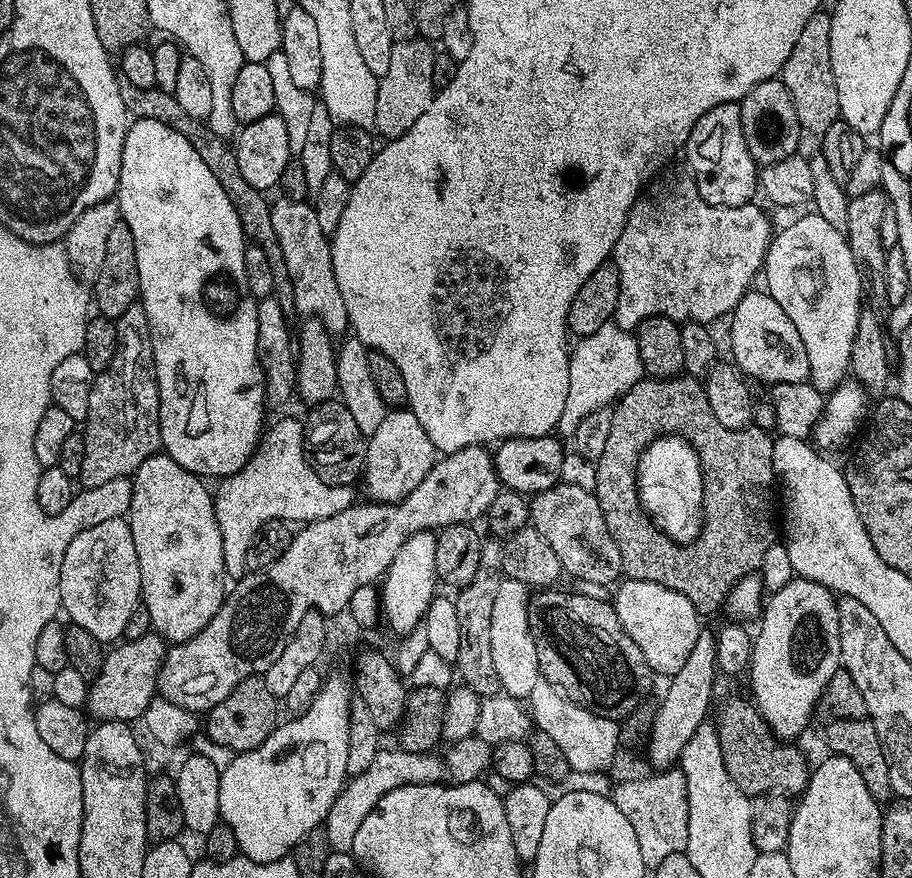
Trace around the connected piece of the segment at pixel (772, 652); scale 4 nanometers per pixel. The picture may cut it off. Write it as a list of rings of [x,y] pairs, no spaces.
[[[793,578],[782,590],[771,593],[767,597],[759,617],[760,629],[755,629],[752,642],[752,676],[751,699],[762,718],[772,728],[772,733],[781,741],[792,742],[804,732],[812,711],[817,711],[820,695],[826,690],[830,678],[841,671],[840,639],[838,638],[838,606],[837,597],[831,588],[822,586],[813,580]]]

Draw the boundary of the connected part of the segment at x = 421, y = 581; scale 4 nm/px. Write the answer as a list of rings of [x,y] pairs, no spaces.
[[[435,531],[419,532],[409,538],[398,550],[394,562],[390,562],[387,572],[382,577],[380,603],[382,616],[399,634],[407,634],[423,621],[424,614],[433,597],[437,595],[438,579],[435,570]]]

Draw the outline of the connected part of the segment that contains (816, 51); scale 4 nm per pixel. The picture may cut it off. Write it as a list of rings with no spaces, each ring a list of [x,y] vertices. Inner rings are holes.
[[[827,11],[814,13],[806,22],[794,50],[790,50],[790,58],[786,58],[782,79],[786,90],[790,90],[790,98],[794,98],[794,110],[798,110],[798,122],[805,133],[823,134],[840,119],[832,65],[832,17]]]

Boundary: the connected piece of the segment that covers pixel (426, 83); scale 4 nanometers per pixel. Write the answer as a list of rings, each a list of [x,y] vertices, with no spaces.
[[[400,38],[393,43],[390,50],[390,66],[387,68],[386,74],[379,77],[380,85],[378,86],[378,102],[374,110],[374,122],[376,123],[375,131],[381,132],[384,138],[395,138],[406,134],[406,130],[410,130],[410,126],[414,126],[414,122],[418,122],[418,118],[422,118],[422,114],[426,114],[434,95],[432,79],[434,78],[436,52],[433,45],[423,38],[404,39],[408,38]]]

